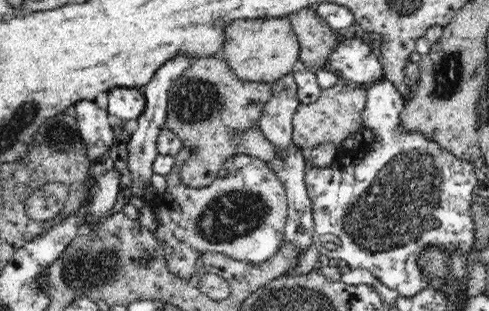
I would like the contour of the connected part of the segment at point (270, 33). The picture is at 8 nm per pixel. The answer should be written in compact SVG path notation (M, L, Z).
M288 16L284 18L243 19L232 22L225 31L225 40L217 53L226 60L234 76L242 81L268 83L278 80L298 60L300 45Z

